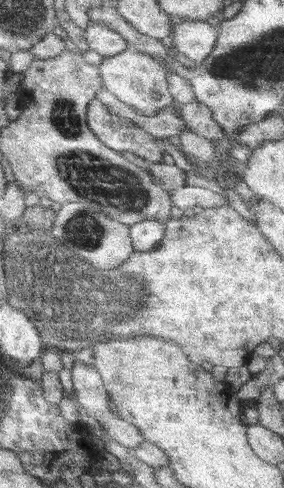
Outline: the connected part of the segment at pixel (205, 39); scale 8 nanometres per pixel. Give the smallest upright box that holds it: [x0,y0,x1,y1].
[171,20,218,66]

